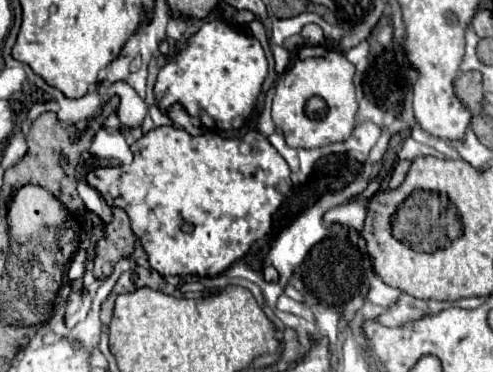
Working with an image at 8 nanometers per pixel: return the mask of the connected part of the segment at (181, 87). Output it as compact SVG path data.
M215 19L215 21L205 21L197 33L193 33L183 49L175 51L175 57L171 57L157 73L157 81L153 87L153 95L157 101L157 107L161 113L167 113L169 107L181 105L183 111L191 117L201 119L201 123L207 129L215 131L229 131L229 129L239 129L249 123L251 111L257 103L257 97L261 93L261 85L267 77L267 57L259 41L253 37L233 29L225 19Z

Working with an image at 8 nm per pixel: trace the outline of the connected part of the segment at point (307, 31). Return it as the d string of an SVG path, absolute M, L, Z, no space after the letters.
M315 23L305 25L303 31L301 31L301 35L303 35L303 39L305 39L307 45L323 45L325 43L325 37L323 37L321 27L315 25Z

